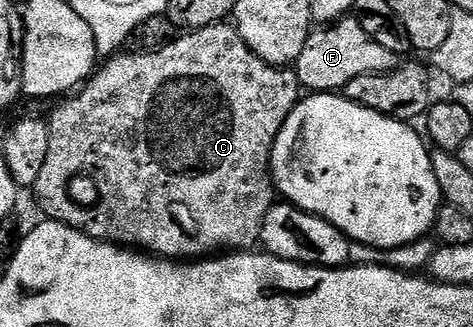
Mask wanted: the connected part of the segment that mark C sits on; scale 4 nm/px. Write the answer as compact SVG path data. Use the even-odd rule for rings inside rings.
M228 22L216 23L198 31L182 34L158 51L136 53L137 55L125 54L118 53L112 56L106 62L109 64L105 68L102 66L76 94L69 97L74 99L66 98L66 103L55 108L53 116L48 116L47 161L43 161L43 170L32 186L32 190L37 191L38 205L49 214L46 216L50 220L66 223L70 229L82 231L88 238L99 243L112 243L122 249L137 248L166 261L197 261L214 253L245 253L256 248L261 241L263 221L275 202L275 184L271 170L273 146L287 117L296 109L303 95L296 70L274 67L272 63L260 59L243 41L236 26ZM80 175L90 175L97 186L97 204L94 207L80 207L76 197L69 192L73 179L79 178Z

